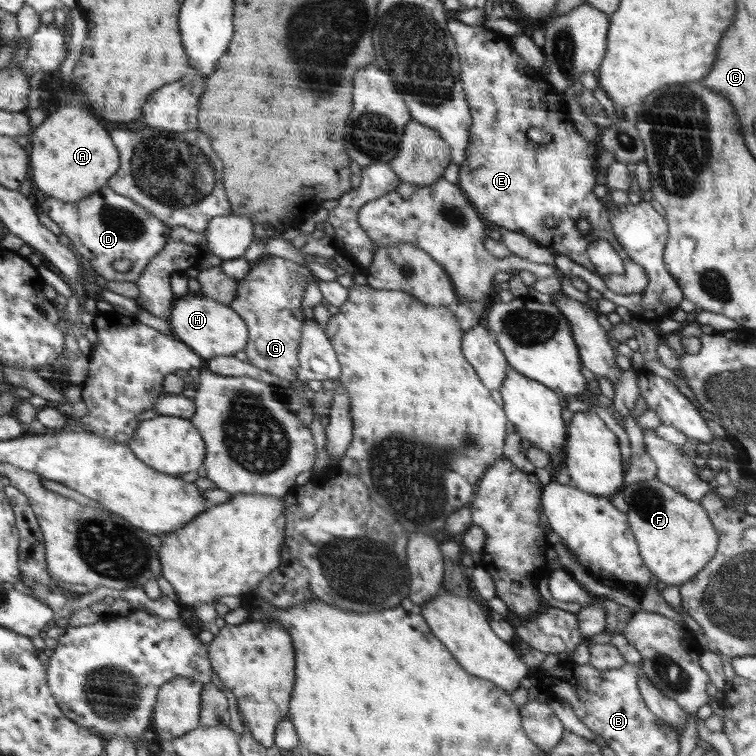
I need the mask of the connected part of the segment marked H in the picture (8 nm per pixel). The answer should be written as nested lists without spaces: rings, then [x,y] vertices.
[[[188,293],[177,297],[170,311],[170,318],[174,336],[206,360],[218,357],[219,354],[234,355],[239,350],[244,350],[249,342],[249,329],[245,319],[232,307],[205,295]]]

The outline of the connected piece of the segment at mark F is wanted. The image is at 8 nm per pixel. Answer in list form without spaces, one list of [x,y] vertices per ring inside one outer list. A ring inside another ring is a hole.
[[[656,476],[650,480],[641,480],[626,485],[626,490],[622,491],[622,496],[629,506],[627,514],[629,515],[630,527],[633,529],[633,535],[636,536],[641,557],[651,575],[654,575],[658,581],[666,583],[666,585],[684,585],[701,573],[702,568],[714,557],[719,538],[713,522],[702,504],[690,502],[690,498],[686,498],[685,494],[660,482]]]

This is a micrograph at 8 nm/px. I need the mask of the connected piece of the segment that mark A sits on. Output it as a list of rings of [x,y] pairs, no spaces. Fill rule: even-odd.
[[[78,96],[66,97],[60,109],[36,128],[30,139],[33,182],[48,197],[66,202],[80,202],[96,193],[121,168],[120,151],[110,135],[82,106]]]

